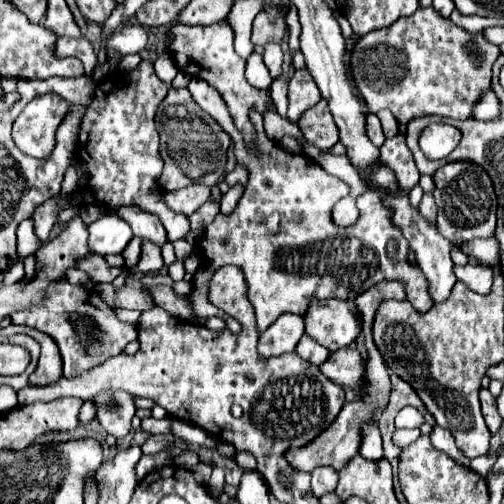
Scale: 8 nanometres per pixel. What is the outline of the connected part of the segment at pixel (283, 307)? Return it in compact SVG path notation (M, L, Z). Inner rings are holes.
M191 80L187 84L193 100L217 120L217 124L231 136L235 144L235 160L247 168L249 172L249 184L245 188L243 198L239 200L237 208L233 214L223 216L219 214L205 230L203 234L203 252L209 258L209 266L225 266L225 264L235 264L241 266L247 278L249 286L249 300L255 306L255 316L257 316L257 330L265 332L277 316L291 312L291 314L305 314L309 308L311 298L341 298L341 300L355 300L359 294L363 294L367 288L375 286L377 282L383 280L401 280L407 286L407 299L419 312L427 312L433 305L433 301L428 293L428 282L419 268L413 268L407 262L407 252L409 244L403 238L403 234L391 224L391 212L383 206L381 190L367 190L361 198L357 198L357 208L359 208L359 218L353 226L337 226L331 218L331 210L335 206L335 200L341 200L349 194L349 186L339 180L337 176L327 174L315 160L311 160L305 154L289 154L285 152L277 142L269 140L263 128L263 120L257 112L251 112L249 118L257 128L257 148L259 156L253 158L247 154L245 144L241 140L239 130L231 122L229 110L225 108L225 102L221 100L219 92L213 90L209 84L203 80ZM395 240L397 242L397 256L395 260L387 256L387 242Z

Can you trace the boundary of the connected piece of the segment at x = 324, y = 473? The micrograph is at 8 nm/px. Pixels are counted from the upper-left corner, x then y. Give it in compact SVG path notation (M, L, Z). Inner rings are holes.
M327 466L315 468L315 472L311 472L311 476L313 476L311 484L313 484L315 496L323 496L327 492L333 492L337 486L337 472L333 468L327 468Z

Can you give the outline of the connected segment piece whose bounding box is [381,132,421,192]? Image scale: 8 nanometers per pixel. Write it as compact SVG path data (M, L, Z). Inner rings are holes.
M399 132L397 136L389 138L381 146L381 160L395 170L395 176L399 180L399 188L409 192L419 182L421 174L417 170L413 154L405 142L405 134Z

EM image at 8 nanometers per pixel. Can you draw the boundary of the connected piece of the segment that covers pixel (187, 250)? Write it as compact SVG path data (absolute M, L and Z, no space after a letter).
M177 240L177 242L173 242L173 248L175 248L175 256L177 256L177 260L181 260L181 262L185 262L185 258L191 254L191 250L193 250L193 246L187 242L187 240Z

